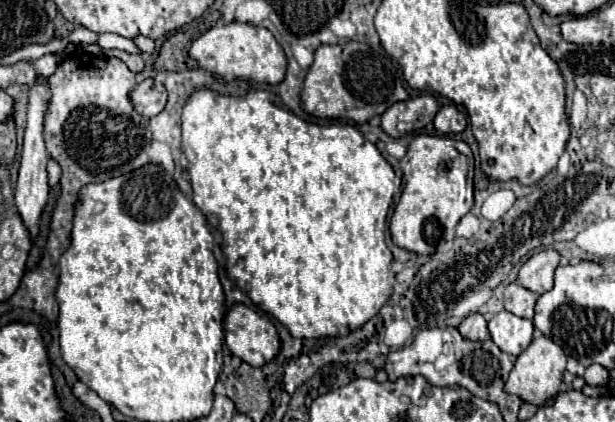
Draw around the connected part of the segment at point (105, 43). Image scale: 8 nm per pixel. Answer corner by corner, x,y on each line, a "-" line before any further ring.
106,33
106,35
100,35
98,39
98,45
102,49
124,49
128,53
140,53
140,49
126,37
120,37
120,35
114,35
114,33

